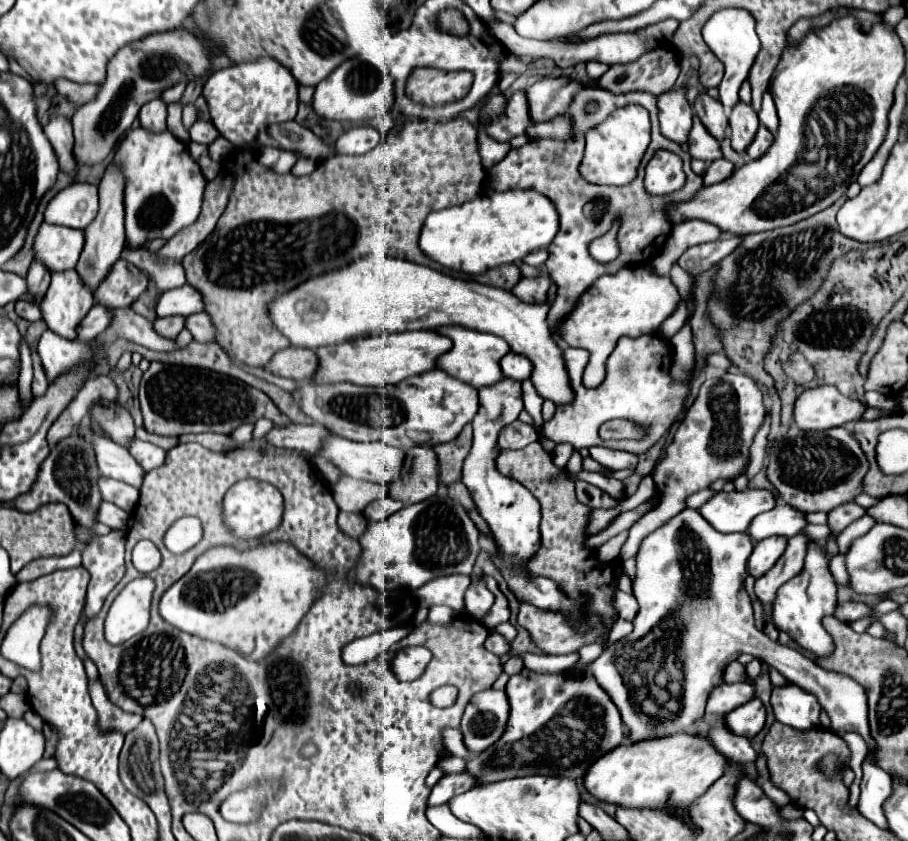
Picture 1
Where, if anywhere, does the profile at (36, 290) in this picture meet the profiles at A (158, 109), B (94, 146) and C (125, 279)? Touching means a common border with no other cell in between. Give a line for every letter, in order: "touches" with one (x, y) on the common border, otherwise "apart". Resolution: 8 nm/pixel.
A: apart
B: apart
C: apart

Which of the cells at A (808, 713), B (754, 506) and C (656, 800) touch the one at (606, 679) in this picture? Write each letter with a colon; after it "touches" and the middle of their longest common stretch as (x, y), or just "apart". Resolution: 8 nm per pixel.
A: touches (808, 691)
B: touches (715, 528)
C: touches (660, 736)

